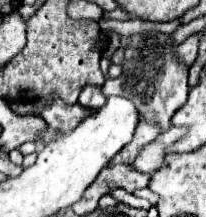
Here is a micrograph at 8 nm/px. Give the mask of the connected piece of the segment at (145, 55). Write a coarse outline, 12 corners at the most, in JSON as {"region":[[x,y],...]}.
{"region":[[161,32],[127,38],[123,74],[127,96],[161,130],[189,94],[187,68]]}

